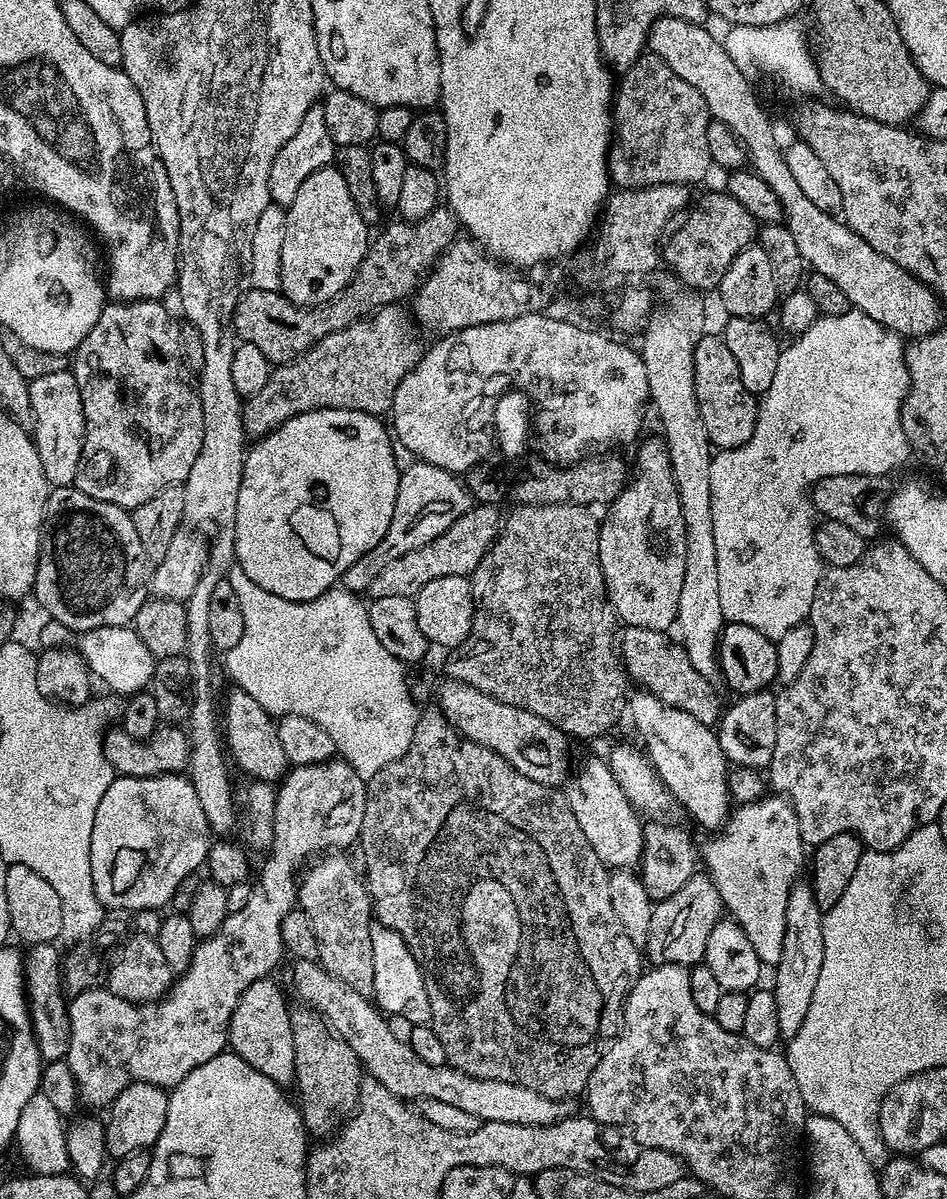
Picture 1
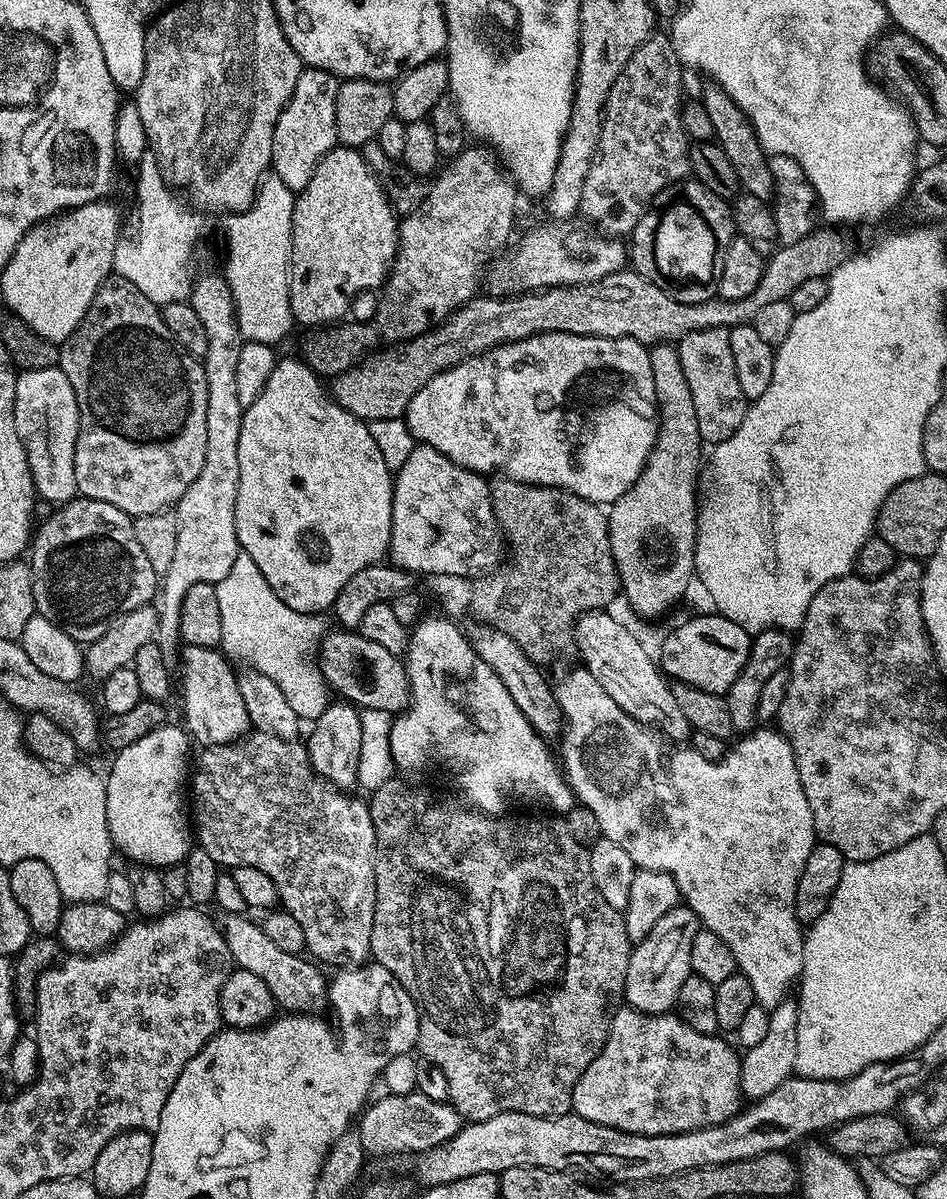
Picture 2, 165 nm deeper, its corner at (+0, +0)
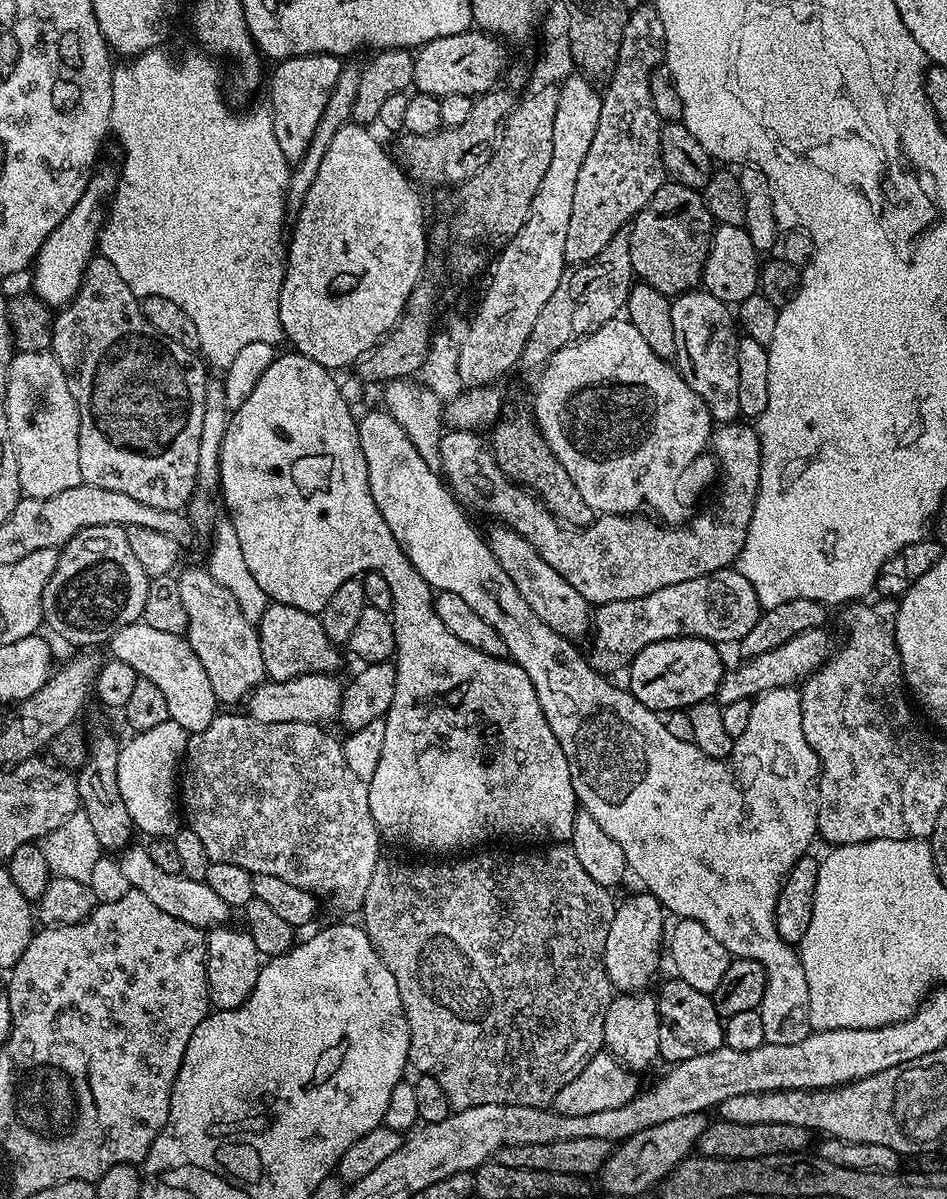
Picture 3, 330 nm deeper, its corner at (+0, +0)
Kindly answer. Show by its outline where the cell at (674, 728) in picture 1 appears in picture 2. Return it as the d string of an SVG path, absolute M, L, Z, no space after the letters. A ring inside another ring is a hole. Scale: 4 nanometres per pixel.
M597 610L577 619L574 648L575 651L580 651L580 656L584 659L581 660L583 667L587 668L591 676L598 682L598 686L602 686L602 690L606 690L606 694L610 694L610 698L614 698L614 702L618 702L618 706L622 706L622 710L626 710L626 714L630 714L630 718L659 730L669 741L671 741L670 739L680 740L676 742L687 741L690 736L690 726L682 714L682 706L678 702L673 685L669 683L663 671L658 667L653 653L651 656L644 649L643 642L622 621L615 620L610 613L611 611L608 610Z

